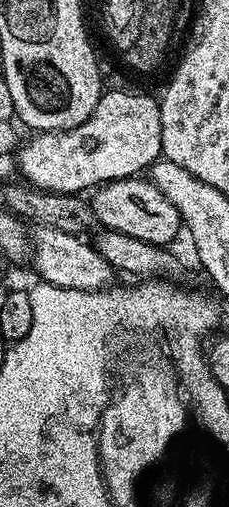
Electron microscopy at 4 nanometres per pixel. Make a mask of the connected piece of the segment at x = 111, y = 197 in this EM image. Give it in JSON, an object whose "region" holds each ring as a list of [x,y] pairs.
{"region":[[[130,176],[124,180],[111,180],[94,189],[92,196],[95,197],[90,197],[91,209],[104,229],[129,234],[129,238],[141,238],[141,242],[164,246],[170,245],[170,240],[181,232],[179,211],[150,179]]]}

